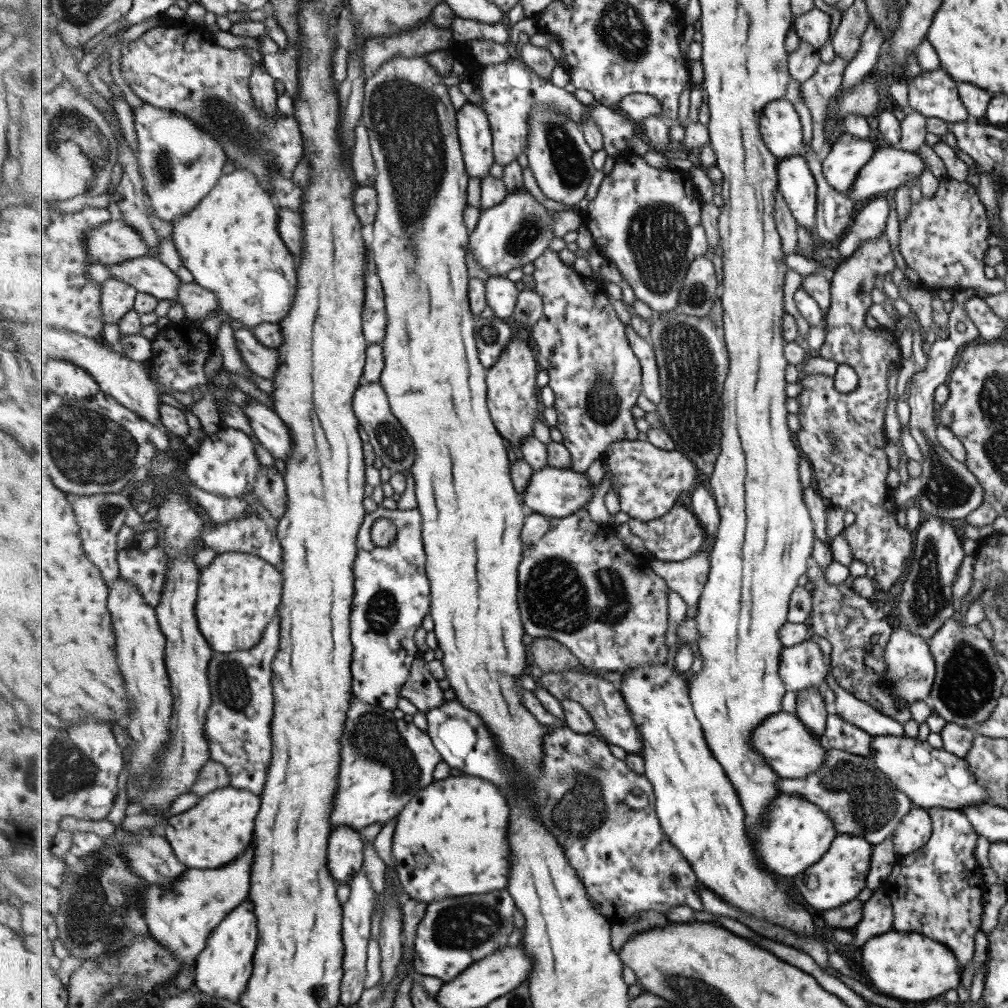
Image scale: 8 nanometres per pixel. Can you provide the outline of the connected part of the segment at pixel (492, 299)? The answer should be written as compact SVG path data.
M491 276L486 281L486 299L497 317L509 318L514 313L520 295L515 282L505 276Z

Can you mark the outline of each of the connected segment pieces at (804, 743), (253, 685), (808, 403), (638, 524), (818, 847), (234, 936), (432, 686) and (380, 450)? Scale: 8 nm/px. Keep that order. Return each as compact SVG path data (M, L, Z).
M780 711L779 713L767 718L763 724L760 724L753 733L752 745L761 754L765 755L767 762L782 776L782 778L803 778L815 772L826 759L827 748L822 744L818 736L815 736L810 729L806 727L795 713Z
M277 614L277 618L273 619L271 624L268 624L266 631L263 633L262 642L256 644L251 650L237 651L230 653L217 653L215 652L214 658L210 662L210 686L213 690L212 705L210 711L207 712L206 722L206 737L210 744L211 759L216 760L224 764L224 767L228 770L232 778L231 786L238 789L245 789L259 796L266 790L266 782L269 778L270 766L274 758L274 739L273 739L273 720L275 716L275 697L274 697L274 669L273 662L275 655L278 653L281 640L282 640L282 620L279 618L280 614Z
M881 233L877 239L863 241L855 252L848 257L836 261L829 275L830 306L826 310L821 327L827 338L823 339L817 350L819 358L833 360L835 364L846 364L855 371L857 377L856 387L851 392L839 392L834 388L834 380L825 374L810 374L801 376L801 392L796 397L799 408L797 417L799 430L796 439L799 440L799 451L810 465L812 472L812 487L817 494L829 501L834 508L845 509L855 515L855 521L844 529L844 537L851 556L861 560L864 565L875 569L873 581L879 586L883 594L887 594L903 574L911 555L911 536L907 528L900 527L895 522L897 508L893 502L893 490L885 484L885 477L890 470L885 455L884 442L881 429L883 427L884 410L887 400L887 373L893 364L898 368L901 364L897 338L885 328L870 329L864 322L867 309L871 306L870 292L873 287L893 270L893 255L887 238Z
M673 508L671 512L667 512L665 516L653 520L639 520L638 518L630 518L629 527L631 532L640 537L654 558L657 560L665 560L666 562L682 562L695 556L703 548L705 542L704 526L696 514L689 512L687 508Z
M780 794L766 809L766 818L759 830L758 840L756 840L757 853L762 856L761 859L766 862L769 870L790 879L817 863L829 850L833 840L837 838L837 829L827 813L800 794Z
M247 898L238 908L228 914L226 920L215 930L207 941L207 949L200 955L195 968L197 990L239 1003L249 987L254 972L254 958L258 951L258 914L254 901Z
M422 658L416 660L410 679L403 685L400 696L411 701L423 714L446 702L444 690L441 690L438 680L431 674L428 662Z
M364 381L354 396L355 414L360 420L361 428L368 434L373 450L376 454L377 464L386 467L391 473L411 471L416 460L416 447L413 438L401 424L401 421L392 411L388 394L379 382Z

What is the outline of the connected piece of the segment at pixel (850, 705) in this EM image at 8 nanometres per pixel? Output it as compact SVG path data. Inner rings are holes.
M829 669L825 672L823 683L834 693L834 706L836 716L839 716L845 723L852 724L873 736L899 736L904 735L902 725L895 723L895 720L885 716L850 695L846 690L835 682Z

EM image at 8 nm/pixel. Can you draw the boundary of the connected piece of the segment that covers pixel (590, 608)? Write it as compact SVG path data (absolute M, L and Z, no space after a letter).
M579 510L571 516L565 518L555 518L545 516L543 514L529 513L526 518L526 524L522 530L523 555L522 566L519 568L520 587L518 590L518 599L522 611L522 619L526 627L526 634L536 638L547 637L558 640L567 645L578 657L581 662L581 668L591 674L602 672L620 672L625 674L627 671L638 670L639 667L650 666L651 663L664 663L671 660L672 654L667 648L667 630L669 630L670 615L670 585L661 576L651 570L649 562L641 562L627 546L621 538L617 538L615 534L607 532L601 524L597 524L591 520L589 511Z

